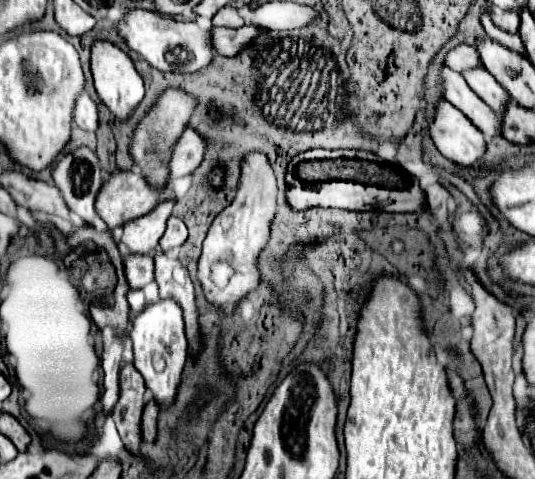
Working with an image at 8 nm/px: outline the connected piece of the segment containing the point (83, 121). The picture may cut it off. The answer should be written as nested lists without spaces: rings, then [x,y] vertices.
[[[86,92],[78,96],[78,102],[74,102],[72,118],[74,118],[74,124],[78,124],[82,130],[94,132],[98,128],[98,110]]]

